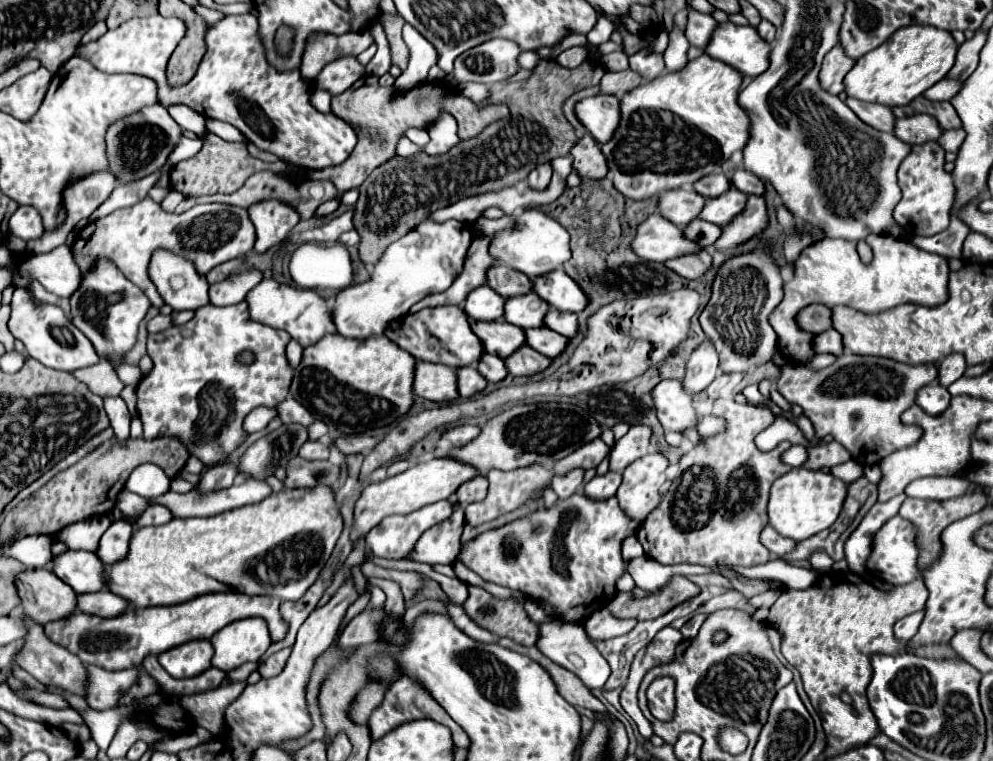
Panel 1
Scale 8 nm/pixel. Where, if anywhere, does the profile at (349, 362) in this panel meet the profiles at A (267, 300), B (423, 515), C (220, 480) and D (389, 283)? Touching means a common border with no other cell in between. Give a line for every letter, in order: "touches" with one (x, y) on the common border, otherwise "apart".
A: touches (320, 339)
B: apart
C: apart
D: touches (359, 339)

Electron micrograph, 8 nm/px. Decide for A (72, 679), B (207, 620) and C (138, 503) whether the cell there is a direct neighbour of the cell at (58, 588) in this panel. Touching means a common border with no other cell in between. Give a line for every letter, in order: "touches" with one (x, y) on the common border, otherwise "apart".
A: touches (34, 621)
B: touches (60, 619)
C: apart

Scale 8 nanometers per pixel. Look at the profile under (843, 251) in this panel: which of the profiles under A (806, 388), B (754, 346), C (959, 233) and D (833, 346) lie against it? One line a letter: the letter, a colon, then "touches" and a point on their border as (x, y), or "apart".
A: touches (798, 363)
B: touches (770, 315)
C: touches (926, 250)
D: touches (811, 345)

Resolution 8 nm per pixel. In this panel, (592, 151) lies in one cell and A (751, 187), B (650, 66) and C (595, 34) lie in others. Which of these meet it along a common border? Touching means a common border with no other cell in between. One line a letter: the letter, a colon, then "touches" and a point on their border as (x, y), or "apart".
A: apart
B: apart
C: apart

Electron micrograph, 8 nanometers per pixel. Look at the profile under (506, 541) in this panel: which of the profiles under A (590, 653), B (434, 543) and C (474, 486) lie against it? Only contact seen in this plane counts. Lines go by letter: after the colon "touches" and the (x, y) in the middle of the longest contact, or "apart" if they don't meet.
A: touches (569, 621)
B: touches (460, 551)
C: apart

